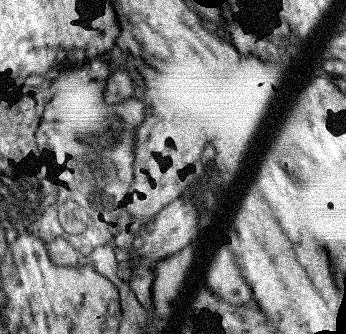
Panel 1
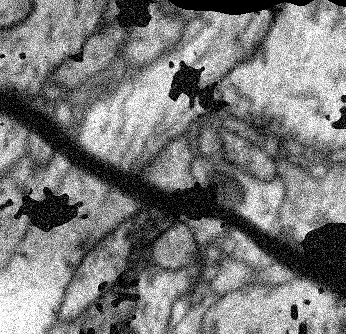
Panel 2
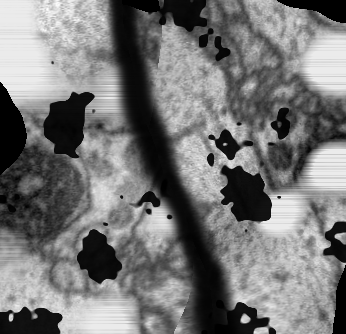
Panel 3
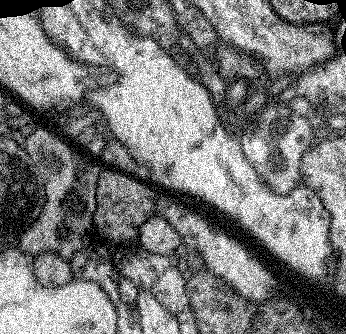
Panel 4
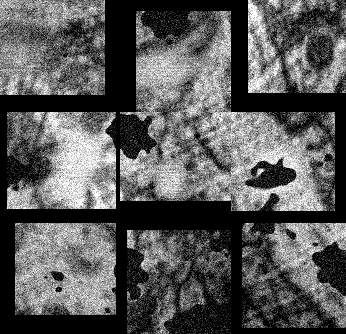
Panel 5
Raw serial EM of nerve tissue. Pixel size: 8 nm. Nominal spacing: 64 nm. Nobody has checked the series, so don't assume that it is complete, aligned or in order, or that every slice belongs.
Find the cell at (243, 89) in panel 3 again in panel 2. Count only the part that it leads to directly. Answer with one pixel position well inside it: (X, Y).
(64, 114)

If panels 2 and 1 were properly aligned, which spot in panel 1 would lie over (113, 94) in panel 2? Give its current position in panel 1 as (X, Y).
(242, 49)

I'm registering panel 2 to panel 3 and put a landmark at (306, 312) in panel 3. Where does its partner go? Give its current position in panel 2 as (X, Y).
(9, 281)

